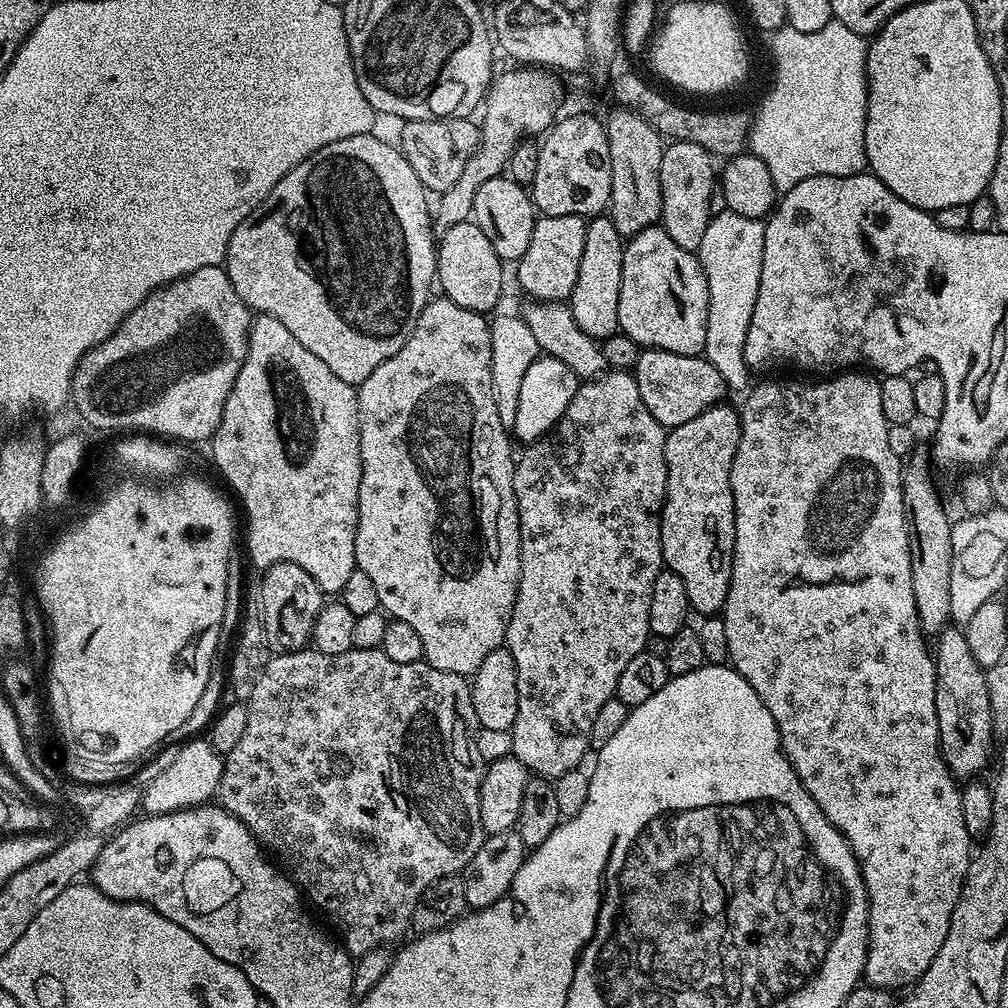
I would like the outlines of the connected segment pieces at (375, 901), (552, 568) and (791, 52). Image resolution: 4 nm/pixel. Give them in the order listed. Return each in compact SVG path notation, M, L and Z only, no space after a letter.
M352 647L346 654L334 654L333 656L322 654L315 650L284 650L279 654L273 655L261 670L256 679L253 693L250 694L246 701L246 707L248 710L246 714L246 730L242 734L242 739L238 741L238 746L234 746L234 750L230 750L224 756L224 769L222 770L222 778L220 779L220 787L218 789L219 807L225 808L232 816L237 816L269 853L277 852L280 855L281 861L279 860L279 863L290 873L296 887L300 889L301 893L309 901L312 899L328 915L329 922L336 927L337 933L335 932L335 935L338 937L339 943L348 951L349 956L359 958L367 952L374 952L378 948L392 946L392 943L404 931L406 933L409 931L412 915L414 914L414 906L418 906L418 902L424 897L426 889L434 886L434 882L438 882L442 878L463 873L471 858L482 847L486 837L484 827L482 826L482 814L480 813L480 787L484 781L485 765L480 762L472 765L472 760L474 761L474 740L470 732L468 736L468 720L470 724L470 717L472 716L471 683L465 677L458 674L446 674L446 670L434 670L434 666L424 663L423 660L419 660L418 662L393 662L390 658L386 658L386 654L381 652L379 648L362 650L361 648Z
M608 370L597 380L581 383L570 406L548 435L527 445L515 461L514 494L520 519L520 585L510 614L504 643L514 654L514 666L518 670L518 718L512 727L512 755L527 766L529 773L540 778L555 778L583 765L584 755L590 752L592 727L598 709L613 699L616 683L622 678L630 658L645 651L650 635L650 594L654 590L654 578L664 568L664 555L660 545L660 513L664 510L664 496L668 493L668 467L666 466L666 430L646 410L642 394L638 394L638 382L628 370Z
M833 18L822 30L803 32L790 27L771 33L776 77L772 89L751 117L747 147L751 155L766 162L777 193L783 194L815 176L854 176L865 171L864 127L868 117L868 49L865 37Z

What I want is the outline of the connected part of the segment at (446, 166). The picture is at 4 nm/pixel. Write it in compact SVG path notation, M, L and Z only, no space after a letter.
M464 114L447 116L441 120L406 120L399 126L400 140L398 147L400 153L414 166L414 174L422 182L422 186L429 193L439 194L450 190L454 182L462 174L466 162L480 149L480 125L474 119Z

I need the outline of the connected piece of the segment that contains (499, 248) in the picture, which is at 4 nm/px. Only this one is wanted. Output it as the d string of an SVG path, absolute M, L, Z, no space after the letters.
M508 174L482 182L482 186L478 186L478 194L474 194L471 219L482 230L482 234L490 238L490 246L494 246L501 261L518 262L522 254L526 254L526 246L530 246L530 234L536 225L537 215L529 189Z

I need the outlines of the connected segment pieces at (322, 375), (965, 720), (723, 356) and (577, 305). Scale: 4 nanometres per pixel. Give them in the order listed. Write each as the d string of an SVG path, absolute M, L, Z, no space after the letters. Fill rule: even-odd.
M257 315L252 321L250 339L248 342L248 357L240 368L238 378L226 398L226 406L222 410L222 418L216 433L212 436L212 460L216 468L228 479L230 487L236 491L244 512L248 515L248 556L247 559L257 564L260 570L269 568L271 564L282 562L294 562L294 566L302 566L314 582L318 582L320 591L325 594L339 594L342 586L346 586L346 578L355 570L356 555L354 554L354 542L356 541L356 527L358 526L358 486L362 478L362 466L360 465L360 415L358 414L357 389L353 385L342 382L322 358L314 358L278 318Z
M960 626L943 628L940 635L935 637L934 659L940 753L957 781L965 782L971 776L978 775L987 766L988 759L994 756L994 733L985 669L980 667L978 658L974 658L970 642L966 642L966 634Z
M726 211L713 216L706 226L698 259L708 283L708 321L705 360L722 374L725 389L743 393L749 387L746 362L746 330L754 318L754 302L758 302L758 286L762 282L764 253L764 220L742 218L742 214ZM748 384L748 385L747 385ZM745 387L745 388L744 388ZM744 388L744 389L743 389Z
M607 215L593 216L588 220L586 247L582 250L582 262L578 266L578 282L570 297L570 307L574 322L582 330L603 342L607 336L617 335L618 290L622 286L622 258L624 257L625 237L614 230L614 222Z

